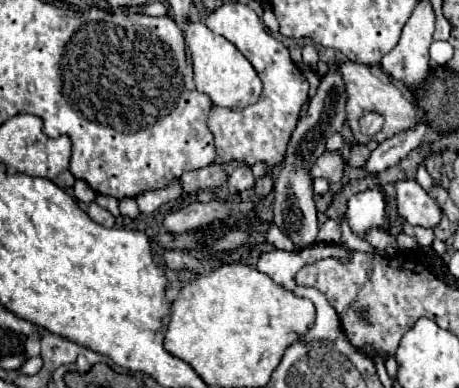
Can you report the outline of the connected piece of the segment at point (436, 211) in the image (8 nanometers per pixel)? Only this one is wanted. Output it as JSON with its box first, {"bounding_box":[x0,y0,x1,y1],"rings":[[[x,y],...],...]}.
{"bounding_box":[395,180,441,228],"rings":[[[401,180],[395,184],[397,190],[397,212],[413,226],[435,228],[441,220],[441,208],[437,202],[415,182]]]}

